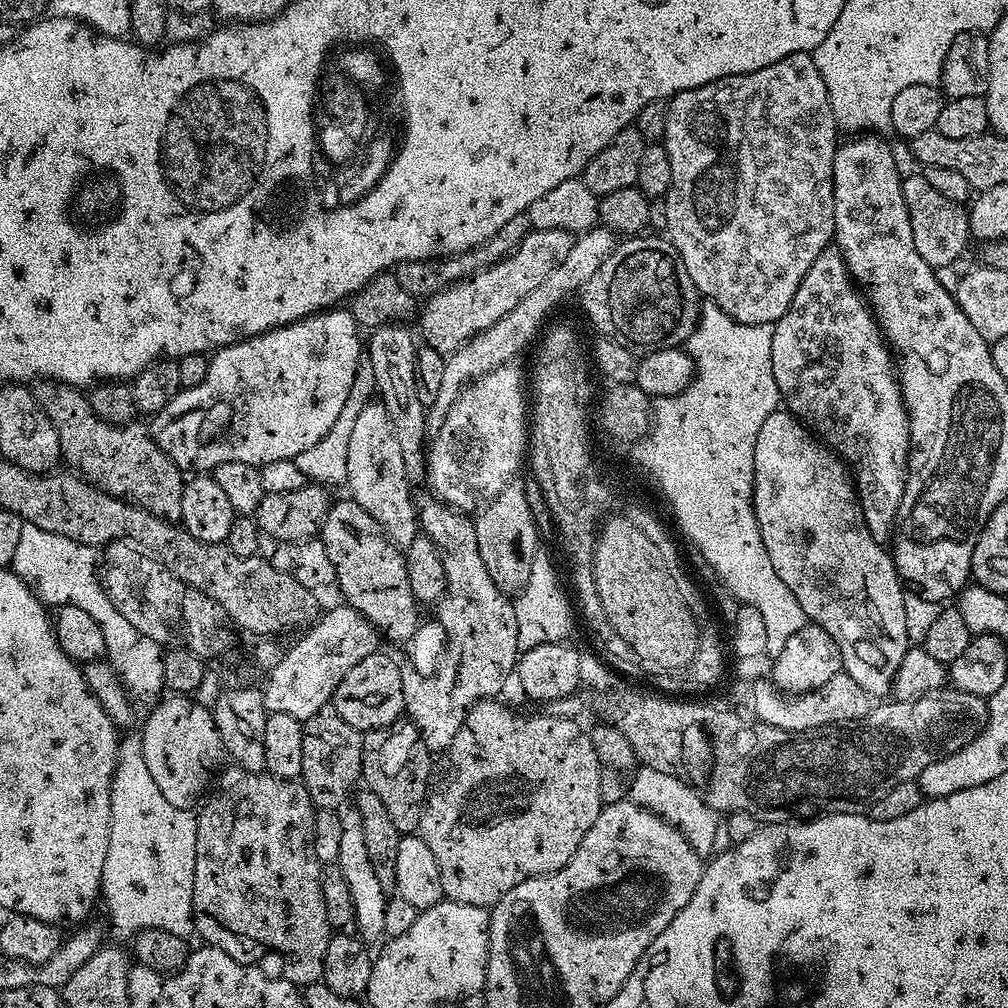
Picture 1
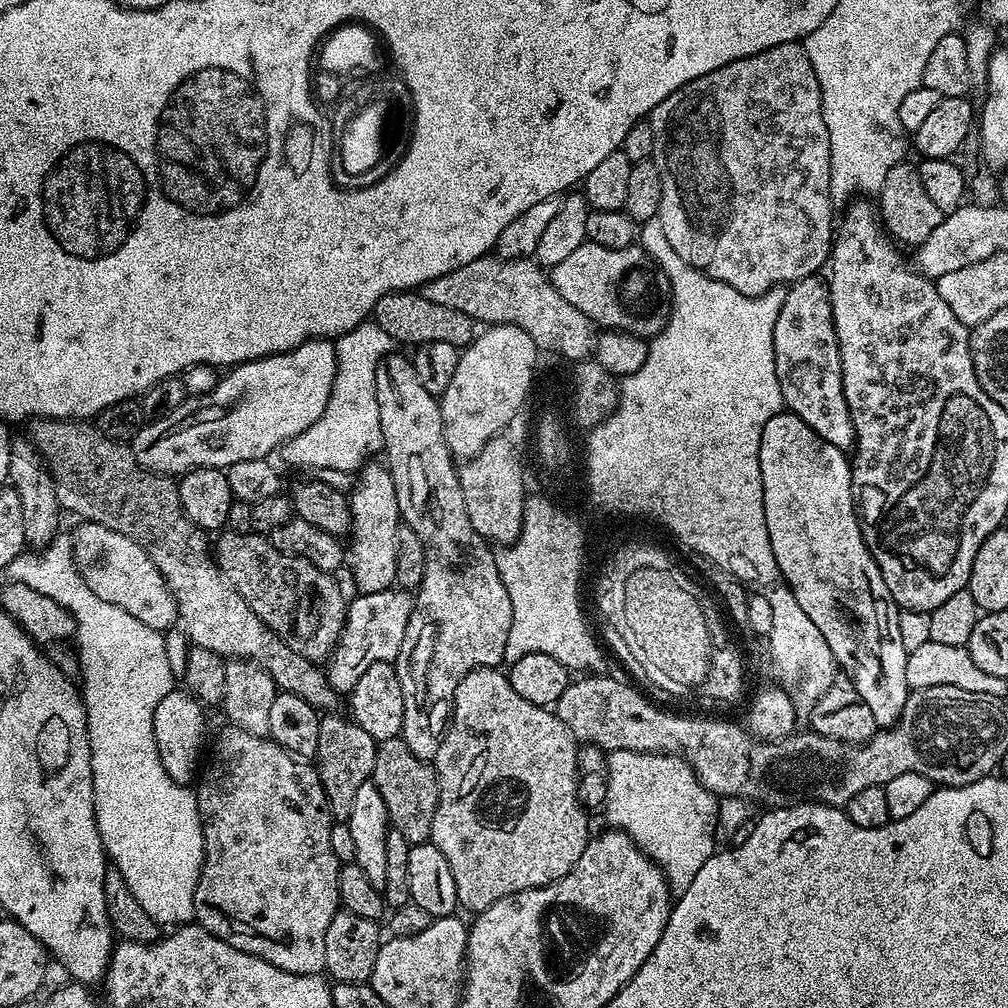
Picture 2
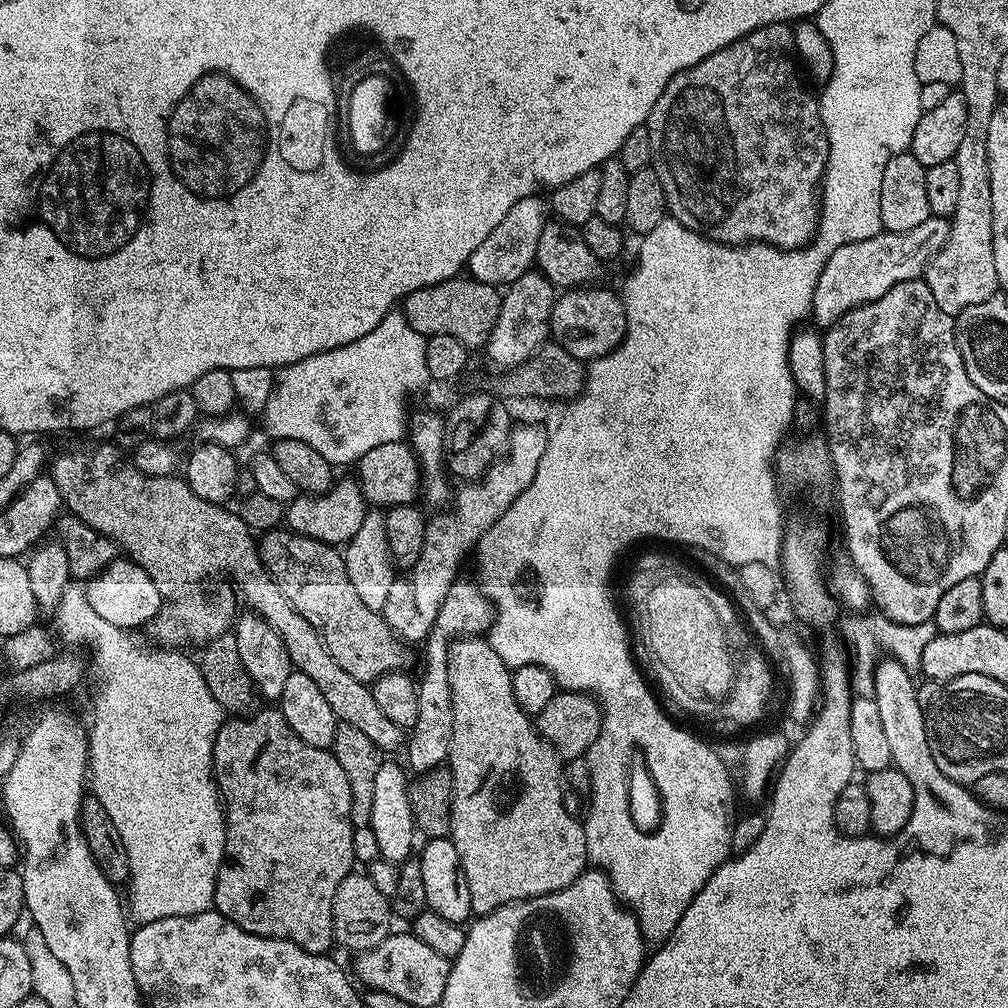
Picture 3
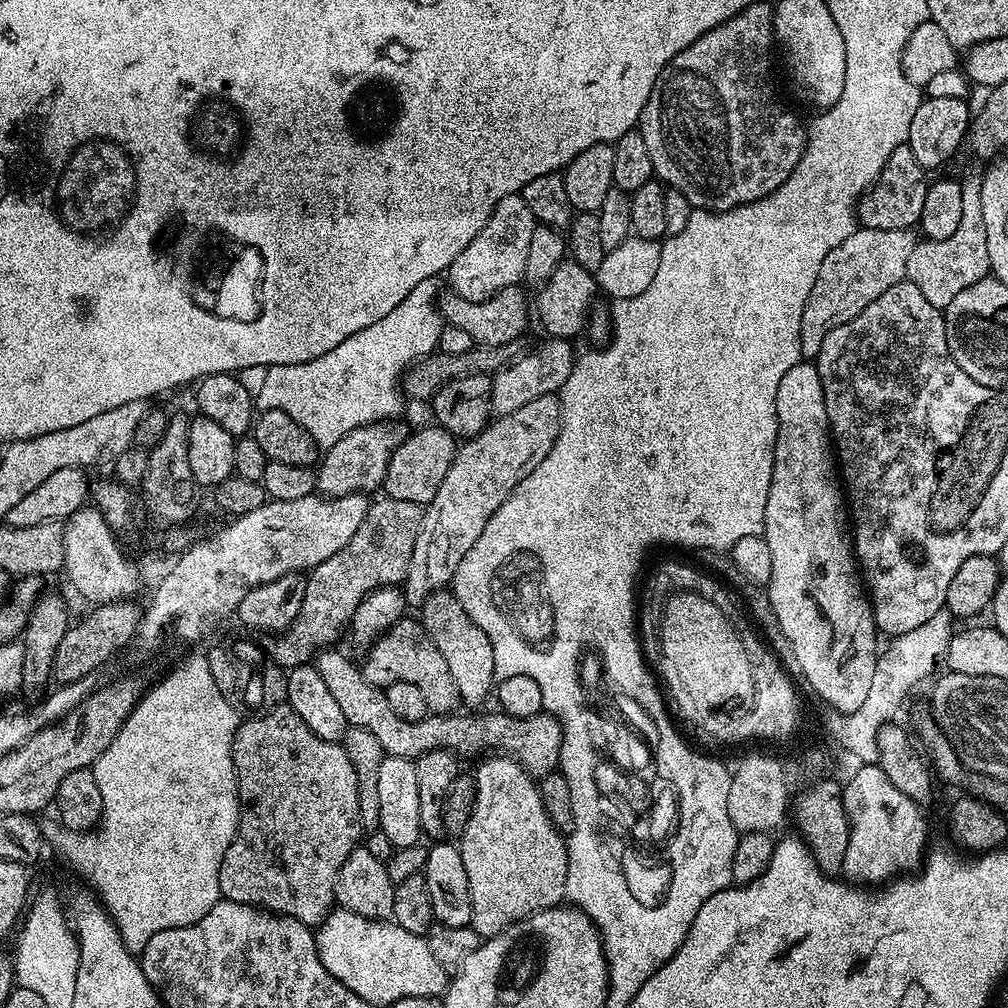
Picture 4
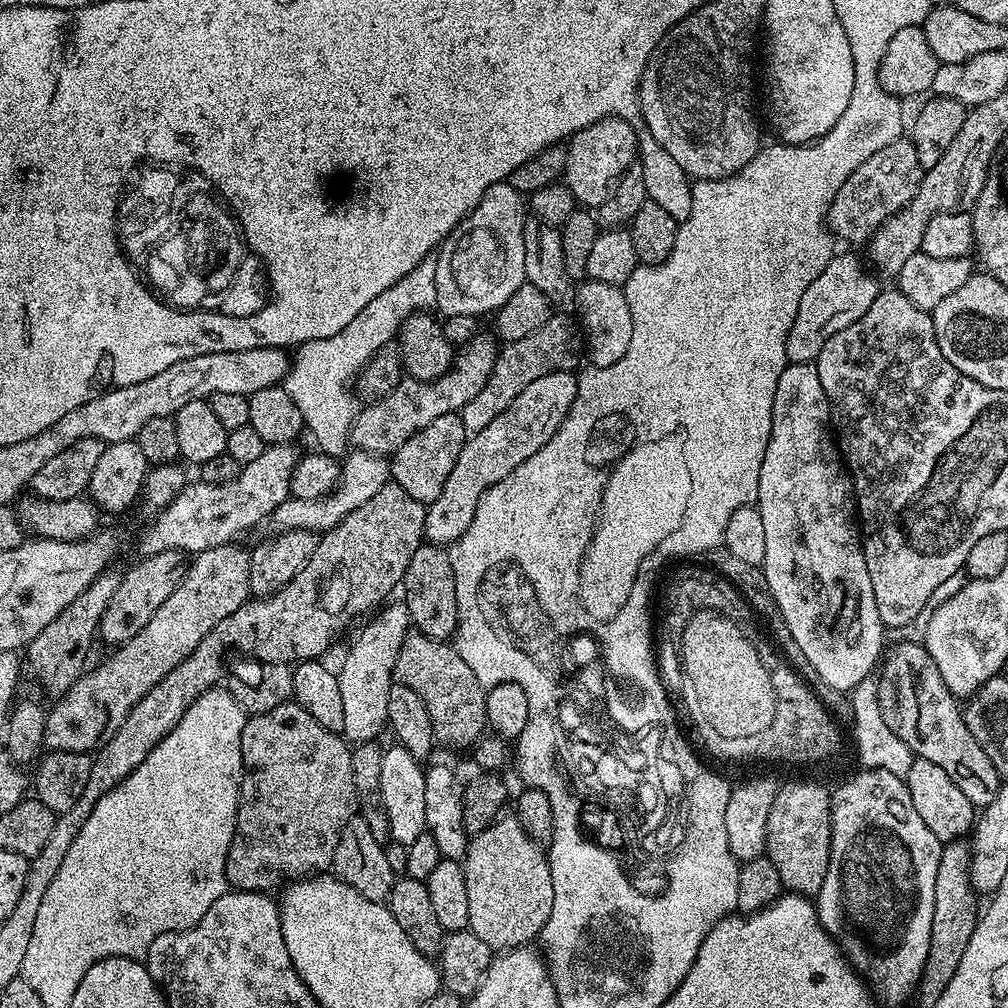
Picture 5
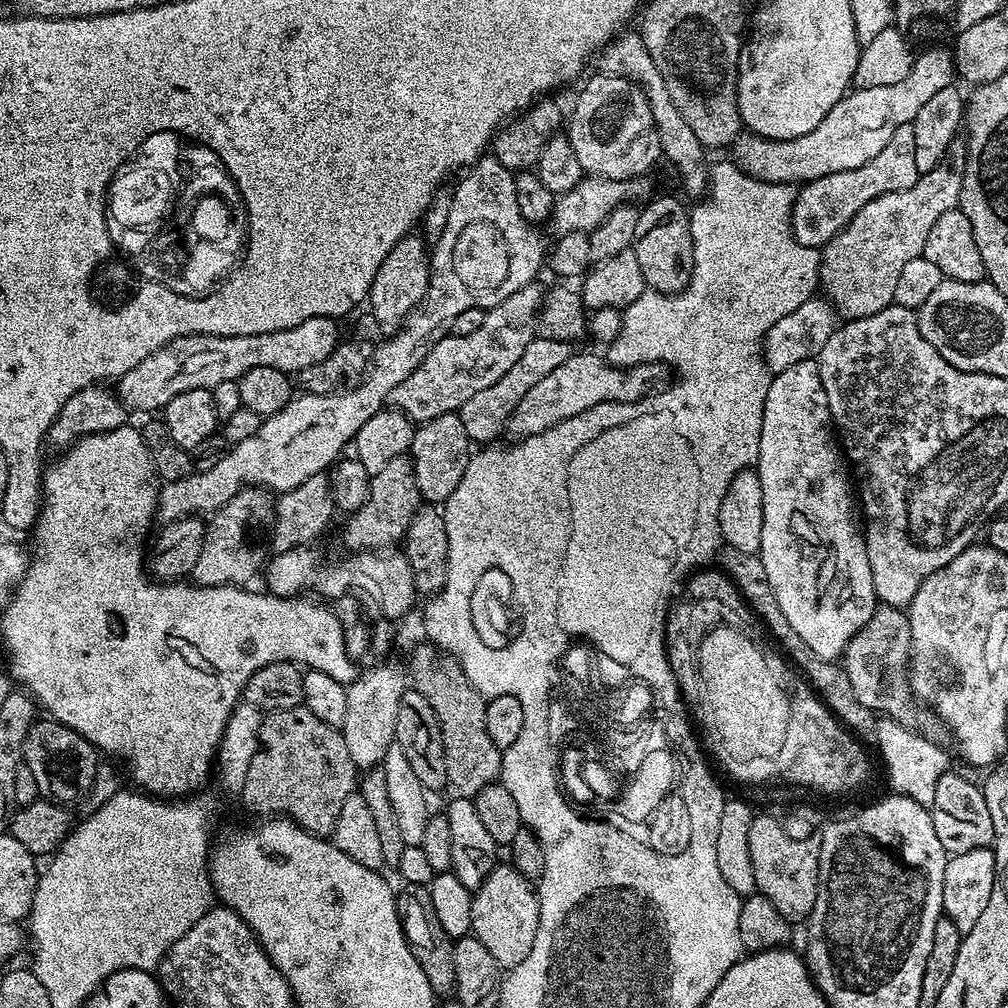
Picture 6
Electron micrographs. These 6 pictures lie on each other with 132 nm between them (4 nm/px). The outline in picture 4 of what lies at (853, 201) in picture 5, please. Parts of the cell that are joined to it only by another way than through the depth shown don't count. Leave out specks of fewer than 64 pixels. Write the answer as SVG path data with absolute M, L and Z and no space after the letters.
M907 143L898 146L898 150L890 154L886 166L880 171L871 188L859 197L859 223L874 230L915 229L922 218L922 205L926 202L930 183L929 177L924 176L927 176L925 168L918 162L918 158L914 158Z

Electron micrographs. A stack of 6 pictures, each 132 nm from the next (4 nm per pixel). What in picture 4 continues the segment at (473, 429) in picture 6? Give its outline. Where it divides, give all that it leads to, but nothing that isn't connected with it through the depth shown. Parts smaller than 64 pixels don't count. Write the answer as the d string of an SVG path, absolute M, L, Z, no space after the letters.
M544 338L533 352L517 355L511 364L504 365L499 372L492 376L491 411L496 416L514 414L526 402L534 402L534 398L551 396L559 393L561 386L570 378L570 370L576 365L577 353L567 339Z

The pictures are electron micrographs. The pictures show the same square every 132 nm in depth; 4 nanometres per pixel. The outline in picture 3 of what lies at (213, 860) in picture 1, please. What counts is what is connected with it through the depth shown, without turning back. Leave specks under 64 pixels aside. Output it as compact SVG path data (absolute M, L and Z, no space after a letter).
M264 707L253 712L251 716L237 716L225 719L214 738L212 775L216 777L216 786L224 805L226 846L224 847L224 861L220 863L220 869L218 870L212 902L215 911L222 913L226 918L230 918L230 922L234 922L242 930L246 930L250 934L289 940L298 946L302 946L302 950L306 950L310 954L324 954L329 951L328 947L333 947L334 944L332 935L334 894L338 890L342 878L346 878L348 873L353 871L356 864L353 826L350 818L350 802L352 801L350 781L346 778L346 770L342 770L338 758L332 755L329 749L306 746L306 742L302 742L302 738L298 738L298 734L294 734L294 730L290 730L286 718L282 718L279 707Z

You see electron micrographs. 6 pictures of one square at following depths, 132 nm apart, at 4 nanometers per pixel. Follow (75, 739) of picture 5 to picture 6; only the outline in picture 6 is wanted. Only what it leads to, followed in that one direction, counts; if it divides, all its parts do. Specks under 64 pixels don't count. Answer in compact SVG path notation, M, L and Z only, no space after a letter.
M259 486L241 488L230 502L211 513L206 524L206 542L202 542L202 554L198 554L198 562L190 573L191 579L200 586L247 585L247 580L254 579L256 571L262 568L260 552L256 549L256 532L263 530L264 523L266 528L273 516L273 493Z

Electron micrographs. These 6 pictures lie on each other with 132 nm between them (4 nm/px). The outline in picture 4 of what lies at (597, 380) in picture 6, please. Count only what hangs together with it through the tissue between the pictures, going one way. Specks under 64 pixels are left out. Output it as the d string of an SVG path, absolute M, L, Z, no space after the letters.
M555 395L534 398L534 402L526 402L514 410L514 414L496 416L486 427L471 440L463 441L456 449L456 456L450 462L450 470L446 470L446 478L442 478L442 486L438 486L438 494L424 508L424 517L418 538L414 542L414 554L410 558L408 573L402 585L405 605L423 606L430 594L447 589L458 570L458 562L466 558L470 546L478 542L482 530L486 530L486 522L506 502L506 498L534 470L538 470L538 462L546 458L552 449L552 441L560 432L560 401Z

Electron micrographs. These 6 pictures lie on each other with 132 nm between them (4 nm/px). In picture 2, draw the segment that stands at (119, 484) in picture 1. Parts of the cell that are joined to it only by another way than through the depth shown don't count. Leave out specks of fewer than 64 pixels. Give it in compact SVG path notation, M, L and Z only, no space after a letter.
M36 418L36 419L33 419L31 421L31 423L29 423L27 425L27 428L28 428L28 432L29 432L29 433L27 432L27 435L30 437L32 443L36 445L36 448L37 448L37 450L39 450L40 455L44 457L44 463L48 465L48 472L49 472L49 474L52 475L52 481L54 482L54 486L56 487L56 497L58 498L58 502L60 503L61 509L63 509L63 511L65 513L73 512L74 515L80 516L80 517L76 517L76 518L79 518L81 521L89 520L90 522L98 522L102 526L110 526L110 530L118 530L118 534L126 534L134 542L138 542L138 546L142 546L142 550L146 550L146 554L150 554L150 558L154 562L154 566L158 566L158 570L162 574L165 582L168 583L168 588L172 591L172 596L175 597L175 599L176 599L176 607L178 609L179 619L182 621L182 624L183 624L183 620L184 620L185 626L188 627L188 636L190 639L193 640L191 643L193 645L195 645L195 647L205 648L206 650L214 650L214 654L218 654L219 656L223 656L223 657L227 658L228 660L251 660L252 663L257 664L257 666L259 668L266 669L266 671L270 674L270 678L274 678L274 682L276 683L277 689L279 689L279 691L293 692L294 694L298 694L298 698L306 698L306 702L310 702L318 710L335 709L332 707L334 707L336 704L336 699L338 699L338 693L337 693L336 689L333 688L331 684L329 684L327 671L325 671L325 669L323 667L321 667L321 665L319 663L317 663L317 661L308 660L308 659L306 659L305 656L303 656L301 654L301 652L291 648L290 645L288 645L288 641L285 640L283 636L280 636L279 634L277 634L277 632L272 630L270 628L270 626L268 626L266 624L266 622L264 622L262 620L262 618L260 618L258 616L258 614L256 614L254 612L254 610L251 608L251 606L249 606L249 604L246 602L246 598L242 598L242 594L238 594L238 590L236 588L233 588L232 583L229 582L229 580L226 579L226 577L224 577L223 572L220 571L220 567L218 567L218 565L216 565L216 561L214 559L214 552L213 552L213 549L210 547L210 540L209 540L209 544L208 544L209 533L207 531L205 531L205 529L200 528L199 525L195 524L194 521L192 521L192 519L187 514L184 513L184 507L182 506L182 502L180 501L180 490L179 490L177 481L175 479L173 479L173 477L162 476L162 475L160 475L159 472L148 472L147 470L145 470L142 467L142 465L140 465L139 462L134 458L134 454L132 453L132 449L131 449L131 447L129 447L129 445L119 444L117 440L108 440L107 438L105 438L105 436L103 436L102 433L100 433L100 431L98 431L96 429L95 423L81 422L78 420L46 420L43 418Z

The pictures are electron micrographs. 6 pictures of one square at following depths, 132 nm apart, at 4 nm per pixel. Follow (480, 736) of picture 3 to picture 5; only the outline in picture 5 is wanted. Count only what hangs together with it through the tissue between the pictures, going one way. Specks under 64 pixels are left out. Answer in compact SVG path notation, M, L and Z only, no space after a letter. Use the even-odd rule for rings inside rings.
M425 542L418 546L418 550L414 550L414 558L410 558L410 566L406 566L403 592L402 603L408 607L415 631L445 642L455 637L458 626L458 598L454 566L447 547ZM504 814L486 830L469 839L468 852L462 863L470 905L467 931L478 934L478 938L482 938L482 942L494 950L511 950L531 945L532 939L535 936L537 939L543 933L550 918L550 910L554 910L554 882L547 851L532 841L515 815Z

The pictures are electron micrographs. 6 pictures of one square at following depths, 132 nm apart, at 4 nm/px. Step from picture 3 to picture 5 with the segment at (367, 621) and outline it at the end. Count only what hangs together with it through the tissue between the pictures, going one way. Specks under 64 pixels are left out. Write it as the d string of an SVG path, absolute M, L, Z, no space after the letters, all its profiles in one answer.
M415 630L409 631L408 637L402 642L402 650L398 650L398 662L394 662L392 675L395 683L410 686L410 690L414 690L418 698L422 698L430 714L430 722L434 726L436 739L441 745L449 744L452 748L471 749L476 741L485 735L488 728L486 689L478 682L478 678L474 678L474 670L466 666L462 654L458 654L458 650L451 643L435 640Z

